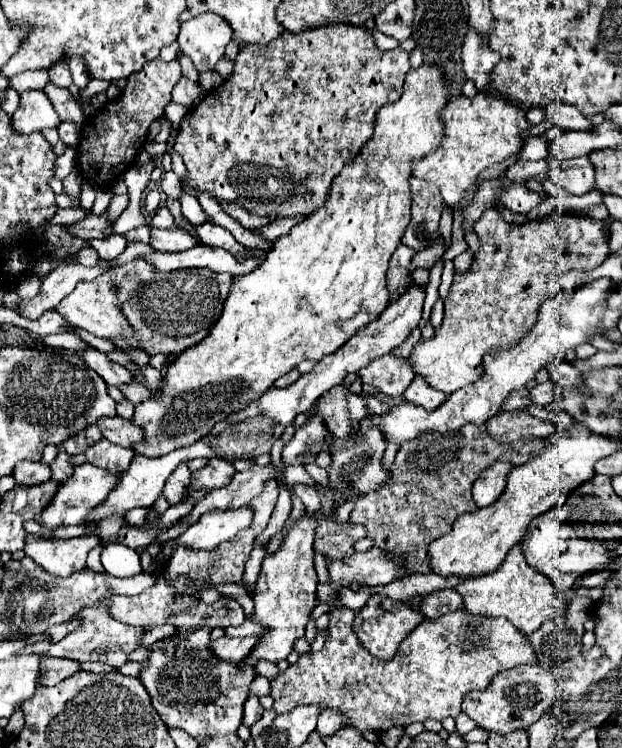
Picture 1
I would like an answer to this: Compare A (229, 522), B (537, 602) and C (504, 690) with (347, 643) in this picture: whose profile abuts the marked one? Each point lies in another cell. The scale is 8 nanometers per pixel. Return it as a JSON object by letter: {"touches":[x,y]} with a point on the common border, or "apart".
{"A":"apart","B":{"touches":[497,617]},"C":{"touches":[491,679]}}

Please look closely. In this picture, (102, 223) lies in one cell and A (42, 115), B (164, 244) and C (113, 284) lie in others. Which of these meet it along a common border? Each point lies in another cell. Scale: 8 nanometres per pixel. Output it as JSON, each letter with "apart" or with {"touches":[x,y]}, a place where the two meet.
{"A":"apart","B":"apart","C":"apart"}

